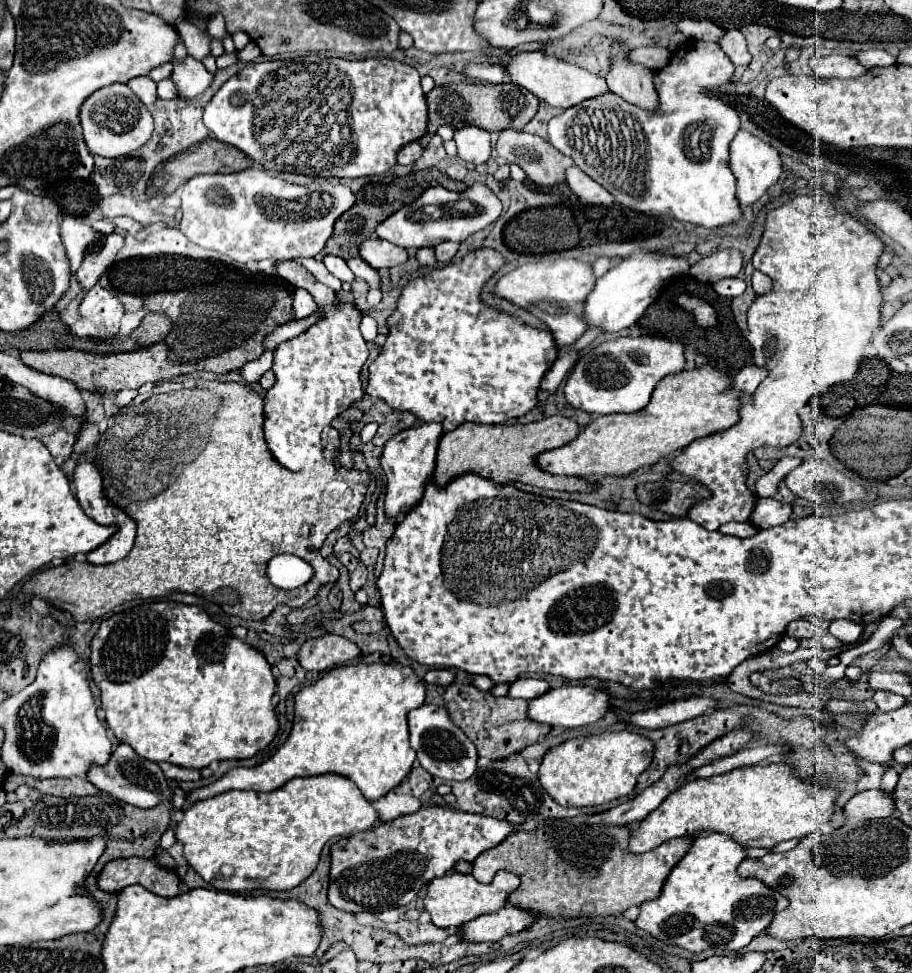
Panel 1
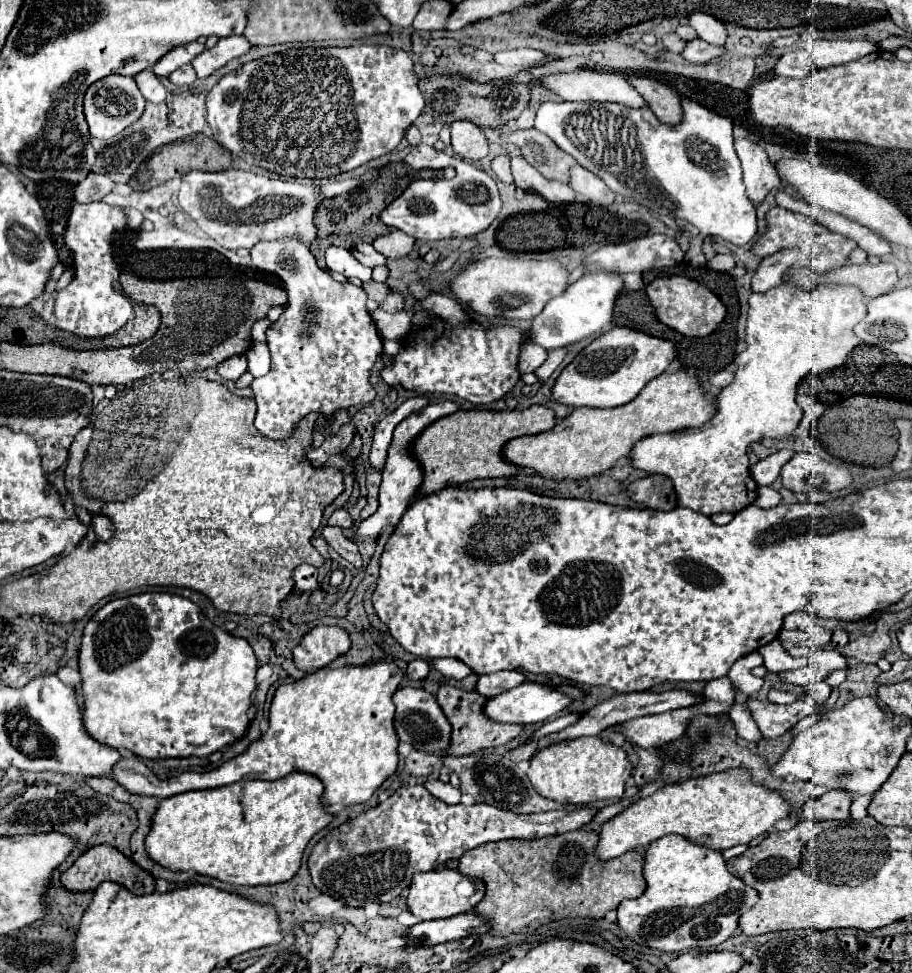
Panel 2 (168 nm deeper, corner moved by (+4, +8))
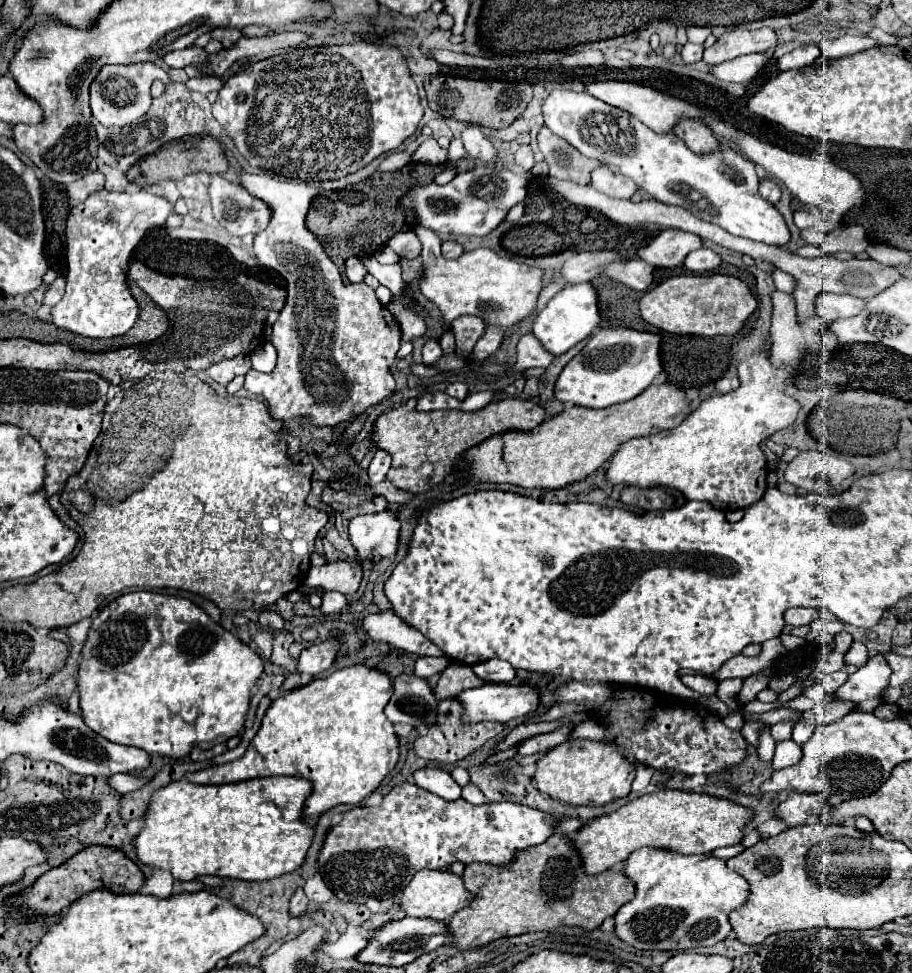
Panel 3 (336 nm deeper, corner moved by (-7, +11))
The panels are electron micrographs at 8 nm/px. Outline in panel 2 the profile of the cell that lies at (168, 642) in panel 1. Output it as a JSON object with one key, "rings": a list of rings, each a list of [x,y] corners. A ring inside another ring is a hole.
{"rings":[[[137,593],[113,599],[91,617],[81,639],[79,673],[85,731],[95,741],[113,749],[123,747],[141,759],[211,755],[245,735],[257,667],[255,653],[243,637],[215,627],[185,597]]]}

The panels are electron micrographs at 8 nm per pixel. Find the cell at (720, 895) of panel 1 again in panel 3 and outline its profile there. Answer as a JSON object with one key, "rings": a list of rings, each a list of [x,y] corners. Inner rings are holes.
{"rings":[[[640,848],[626,860],[624,872],[634,878],[636,896],[616,912],[616,934],[636,950],[690,950],[714,946],[732,932],[730,912],[744,906],[750,898],[748,882],[732,872],[722,858],[712,854],[678,854],[664,848]]]}

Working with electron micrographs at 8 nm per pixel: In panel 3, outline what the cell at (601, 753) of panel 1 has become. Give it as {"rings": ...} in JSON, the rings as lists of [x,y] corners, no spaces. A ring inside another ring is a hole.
{"rings":[[[568,740],[552,750],[548,750],[536,762],[534,784],[542,794],[552,796],[574,806],[604,806],[616,798],[630,794],[630,786],[636,774],[636,766],[620,754],[620,750],[610,742],[592,740]]]}

